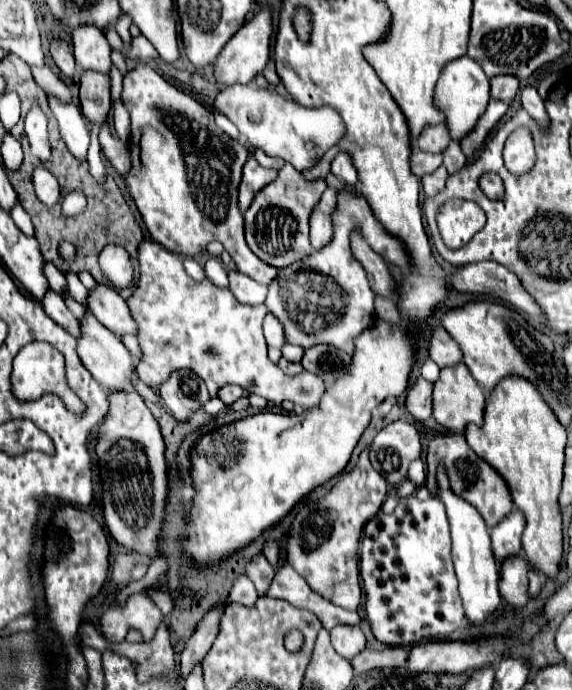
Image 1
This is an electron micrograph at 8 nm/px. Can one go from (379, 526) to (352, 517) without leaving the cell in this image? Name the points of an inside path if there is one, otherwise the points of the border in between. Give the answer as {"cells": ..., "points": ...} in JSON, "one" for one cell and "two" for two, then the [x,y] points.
{"cells":"two","points":[[362,604],[363,589],[361,588],[361,577],[359,576],[359,544],[361,544],[365,524],[370,519],[373,519],[373,516],[381,512]]}

